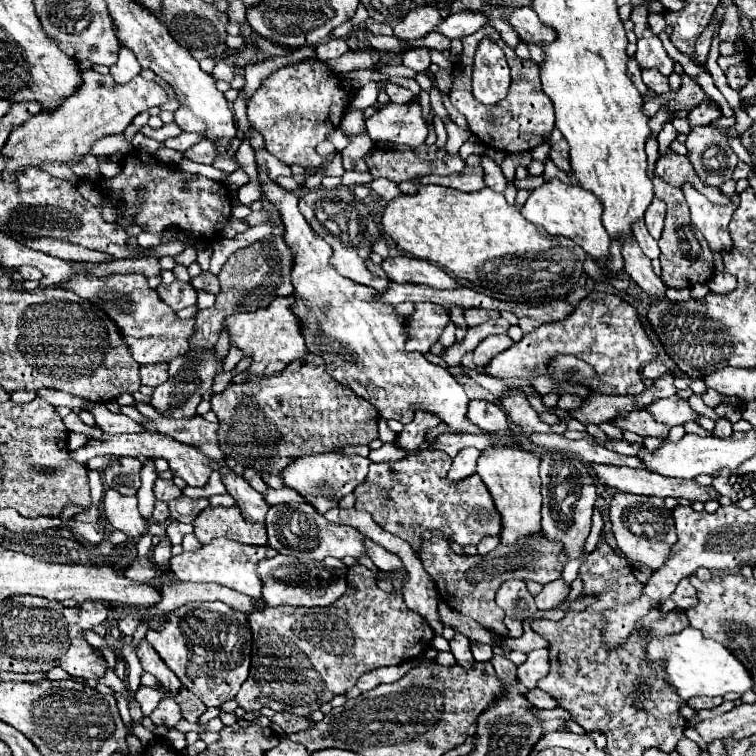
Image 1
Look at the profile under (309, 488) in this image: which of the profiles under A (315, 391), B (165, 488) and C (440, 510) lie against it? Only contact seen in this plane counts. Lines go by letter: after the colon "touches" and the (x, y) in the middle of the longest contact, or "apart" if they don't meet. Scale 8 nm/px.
A: touches (306, 454)
B: apart
C: touches (364, 478)

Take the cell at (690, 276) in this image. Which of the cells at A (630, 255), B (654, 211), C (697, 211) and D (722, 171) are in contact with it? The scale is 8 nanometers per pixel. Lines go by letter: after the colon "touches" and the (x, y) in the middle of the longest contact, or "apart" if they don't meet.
A: touches (664, 282)
B: touches (664, 215)
C: touches (692, 222)
D: apart

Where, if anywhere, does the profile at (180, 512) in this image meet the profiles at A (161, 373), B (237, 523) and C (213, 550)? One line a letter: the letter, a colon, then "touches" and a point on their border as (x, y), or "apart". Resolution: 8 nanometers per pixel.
A: apart
B: touches (199, 513)
C: apart

